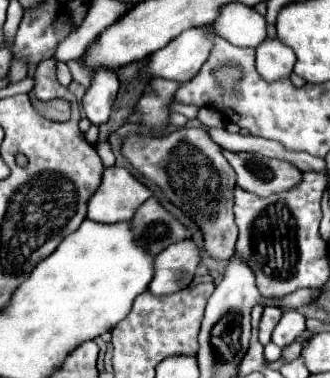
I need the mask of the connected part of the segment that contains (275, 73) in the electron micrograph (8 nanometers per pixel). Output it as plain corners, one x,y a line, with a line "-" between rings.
267,37
263,43
259,43
255,53
257,53
257,71
267,81
289,77
289,73
293,71
295,53
277,37

